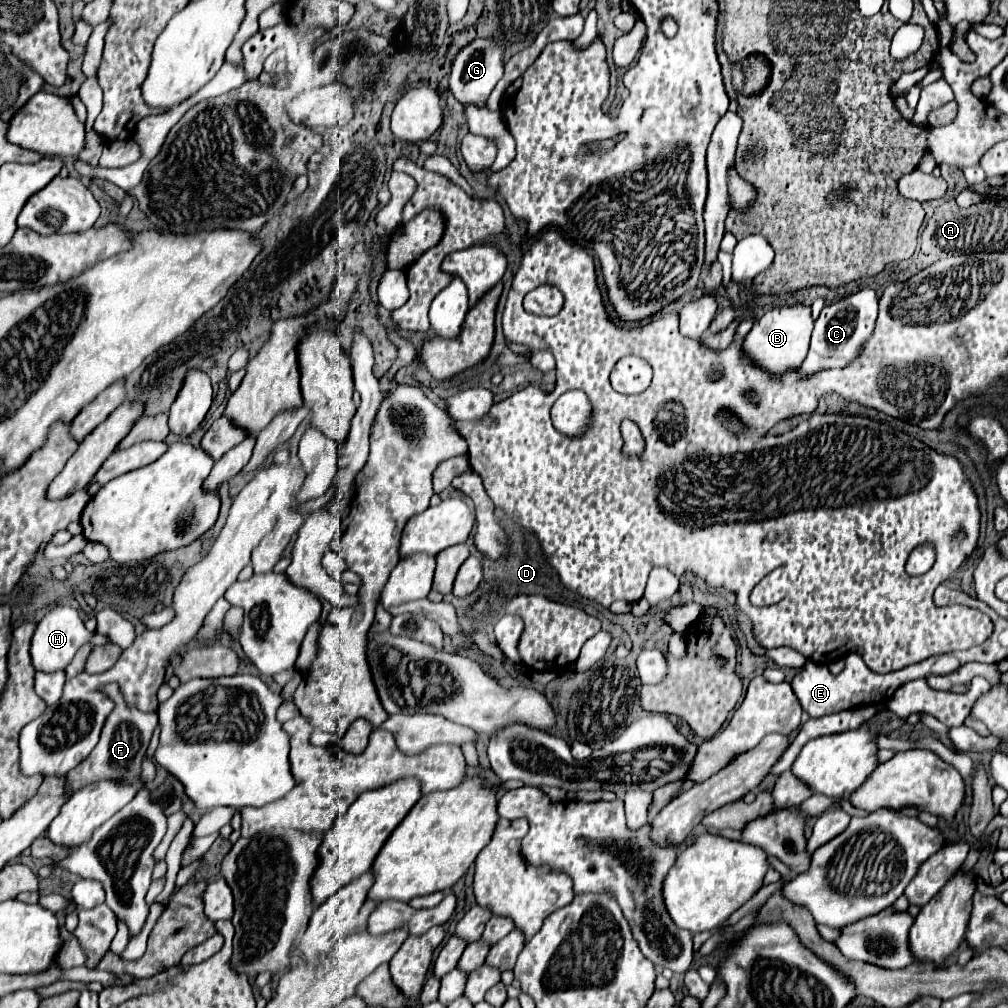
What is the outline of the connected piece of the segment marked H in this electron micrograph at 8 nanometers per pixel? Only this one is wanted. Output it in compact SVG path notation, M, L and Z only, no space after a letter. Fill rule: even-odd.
M55 606L37 624L37 630L33 634L33 640L31 640L33 666L35 666L35 670L43 670L43 672L65 670L65 666L73 660L75 652L87 642L91 642L94 645L103 645L109 643L109 639L106 636L97 634L97 632L89 632L85 628L83 620L79 618L79 612L75 608L71 608L71 606Z

